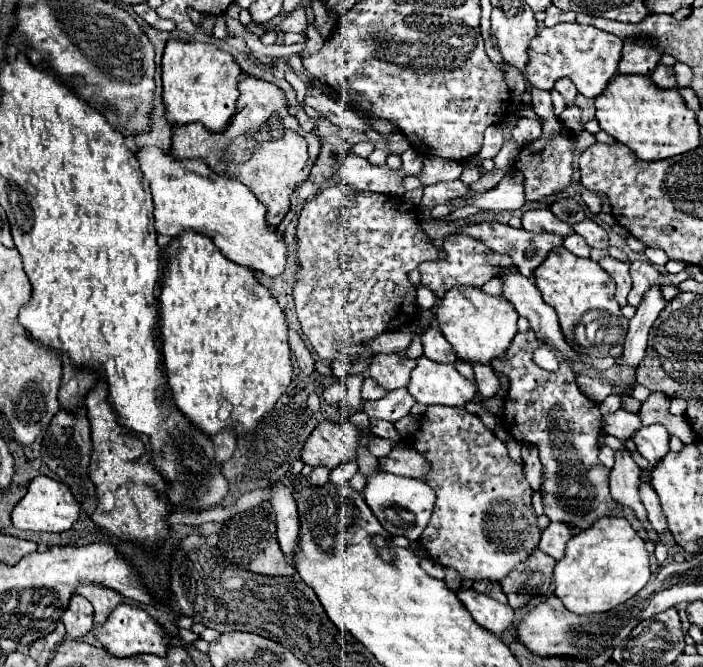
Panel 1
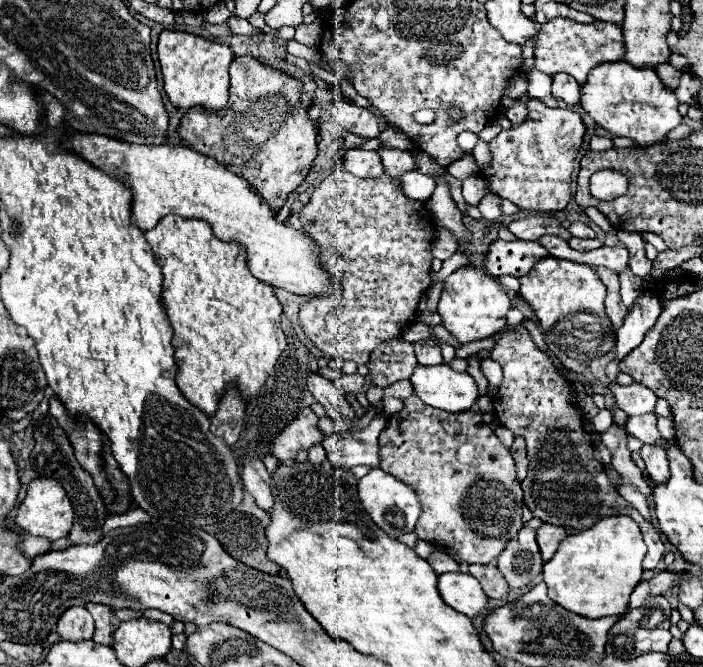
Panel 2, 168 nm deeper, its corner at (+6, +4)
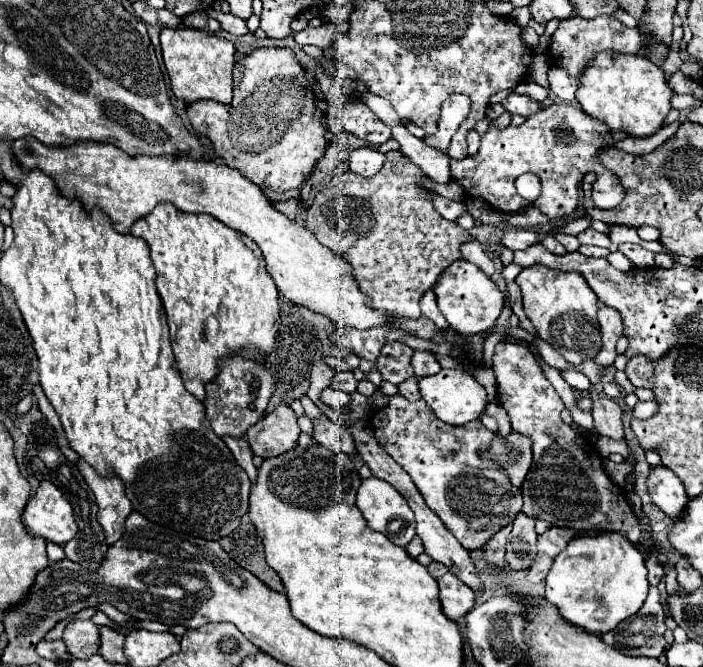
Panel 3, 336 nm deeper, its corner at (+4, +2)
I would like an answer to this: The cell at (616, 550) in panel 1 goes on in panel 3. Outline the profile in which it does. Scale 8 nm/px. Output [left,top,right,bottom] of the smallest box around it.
[546,534,648,636]

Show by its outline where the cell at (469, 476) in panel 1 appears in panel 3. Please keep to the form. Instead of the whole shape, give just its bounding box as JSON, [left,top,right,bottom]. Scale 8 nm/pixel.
[368,394,522,550]

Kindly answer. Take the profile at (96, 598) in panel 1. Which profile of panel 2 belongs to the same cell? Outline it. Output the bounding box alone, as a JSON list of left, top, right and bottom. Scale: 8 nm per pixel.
[86,604,120,646]

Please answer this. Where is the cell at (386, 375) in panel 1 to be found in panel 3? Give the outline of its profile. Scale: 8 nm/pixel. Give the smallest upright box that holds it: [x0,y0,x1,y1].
[376,342,414,384]

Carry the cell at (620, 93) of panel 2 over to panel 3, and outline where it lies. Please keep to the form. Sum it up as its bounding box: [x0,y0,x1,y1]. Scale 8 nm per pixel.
[576,54,672,138]

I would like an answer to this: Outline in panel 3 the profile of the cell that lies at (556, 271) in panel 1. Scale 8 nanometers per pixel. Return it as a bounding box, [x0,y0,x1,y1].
[516,264,602,364]

